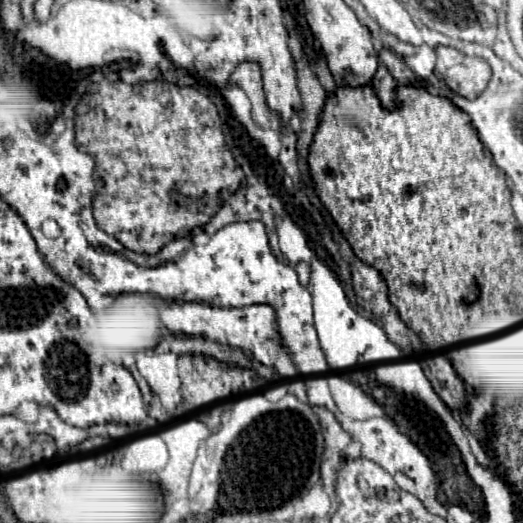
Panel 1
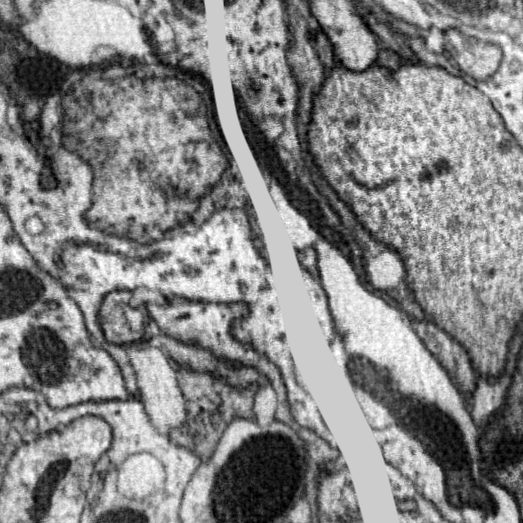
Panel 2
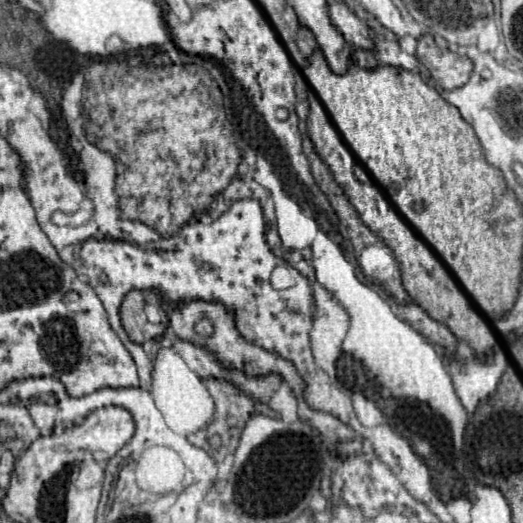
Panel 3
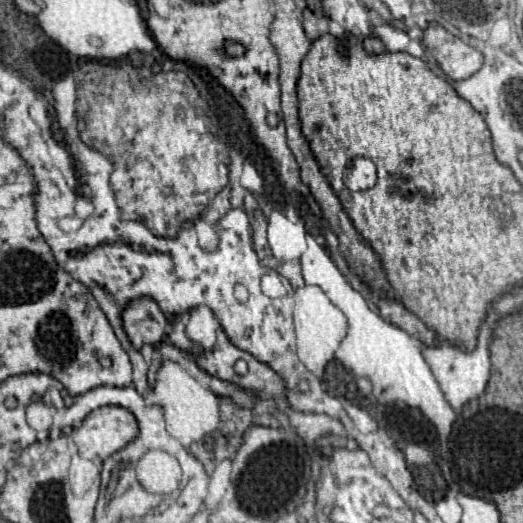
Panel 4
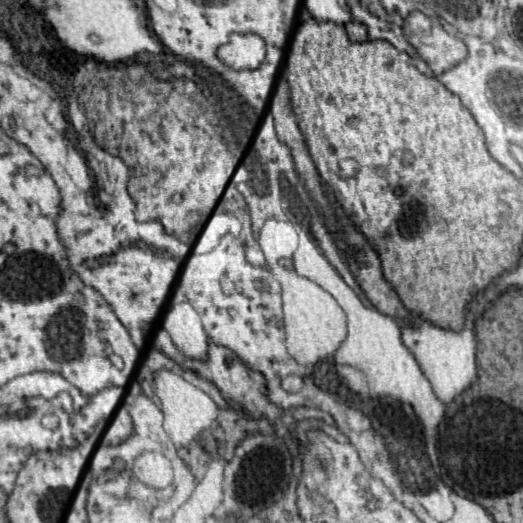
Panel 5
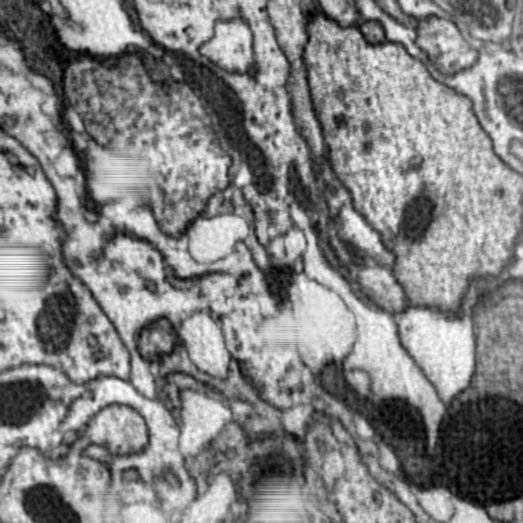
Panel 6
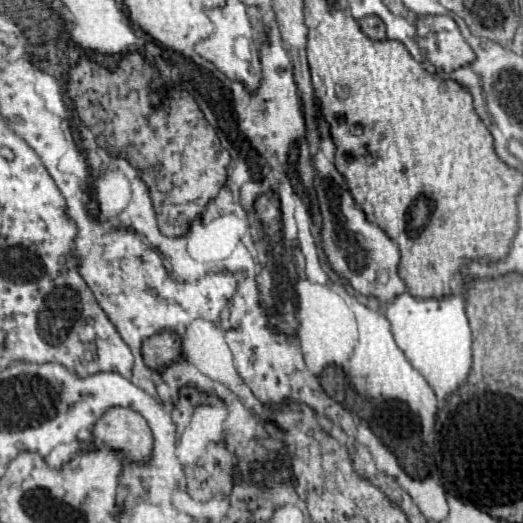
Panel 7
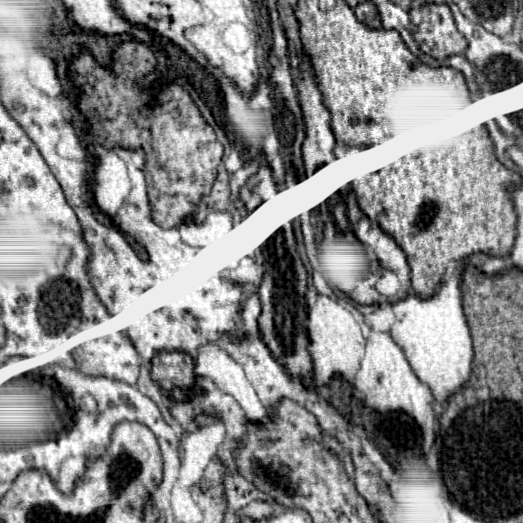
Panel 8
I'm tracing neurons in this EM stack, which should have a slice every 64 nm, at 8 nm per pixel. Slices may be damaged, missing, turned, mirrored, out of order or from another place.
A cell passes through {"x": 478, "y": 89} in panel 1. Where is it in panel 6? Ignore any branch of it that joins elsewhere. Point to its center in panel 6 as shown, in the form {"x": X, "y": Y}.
{"x": 439, "y": 39}

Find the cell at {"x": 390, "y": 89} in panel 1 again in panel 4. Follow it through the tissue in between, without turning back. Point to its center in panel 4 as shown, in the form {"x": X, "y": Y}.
{"x": 373, "y": 46}

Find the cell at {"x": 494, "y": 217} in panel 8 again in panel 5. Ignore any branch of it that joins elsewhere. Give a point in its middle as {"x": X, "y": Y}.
{"x": 449, "y": 219}

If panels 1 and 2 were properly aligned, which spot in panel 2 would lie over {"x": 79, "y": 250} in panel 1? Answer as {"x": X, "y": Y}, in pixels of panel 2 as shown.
{"x": 60, "y": 245}

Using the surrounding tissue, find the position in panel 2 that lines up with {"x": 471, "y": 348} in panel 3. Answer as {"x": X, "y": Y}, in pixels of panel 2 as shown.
{"x": 476, "y": 352}

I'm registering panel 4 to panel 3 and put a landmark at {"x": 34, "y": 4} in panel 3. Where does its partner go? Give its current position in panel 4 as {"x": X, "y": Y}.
{"x": 27, "y": 9}

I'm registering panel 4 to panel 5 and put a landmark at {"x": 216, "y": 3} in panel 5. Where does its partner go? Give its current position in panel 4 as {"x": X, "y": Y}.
{"x": 206, "y": 0}

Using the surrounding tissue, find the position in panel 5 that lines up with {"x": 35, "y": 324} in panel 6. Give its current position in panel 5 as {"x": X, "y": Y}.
{"x": 44, "y": 328}

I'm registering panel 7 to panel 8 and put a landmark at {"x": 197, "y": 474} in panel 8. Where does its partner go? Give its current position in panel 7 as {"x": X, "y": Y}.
{"x": 192, "y": 464}

